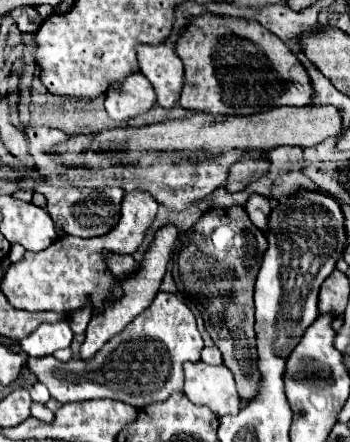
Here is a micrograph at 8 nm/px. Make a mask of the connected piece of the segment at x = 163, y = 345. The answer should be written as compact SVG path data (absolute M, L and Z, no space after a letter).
M160 291L156 295L156 299L152 301L152 305L142 311L126 329L124 333L116 335L114 339L110 339L98 357L90 359L90 361L82 361L82 359L72 359L72 361L58 361L52 355L46 357L28 357L26 359L26 367L36 375L36 379L40 383L44 383L50 391L50 395L60 401L60 403L72 403L72 401L86 401L86 399L116 399L116 401L124 401L136 409L142 409L146 405L158 403L158 401L166 401L172 393L180 393L184 391L184 369L182 365L186 361L200 361L200 353L204 349L204 339L196 327L196 317L190 311L190 307L174 293L164 293Z

